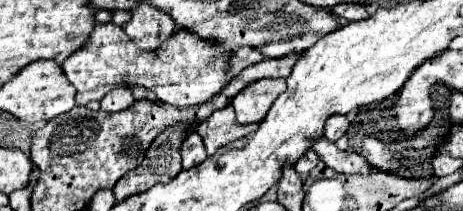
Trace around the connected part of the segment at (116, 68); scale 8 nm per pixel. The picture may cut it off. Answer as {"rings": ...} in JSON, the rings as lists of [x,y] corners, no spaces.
{"rings":[[[112,22],[96,24],[88,42],[64,60],[62,70],[74,84],[80,106],[90,100],[102,100],[104,94],[118,86],[144,86],[152,90],[160,102],[186,108],[214,98],[234,78],[232,54],[218,40],[206,40],[180,28],[168,36],[160,48],[146,52],[134,46],[126,34],[120,34],[120,26]]]}

